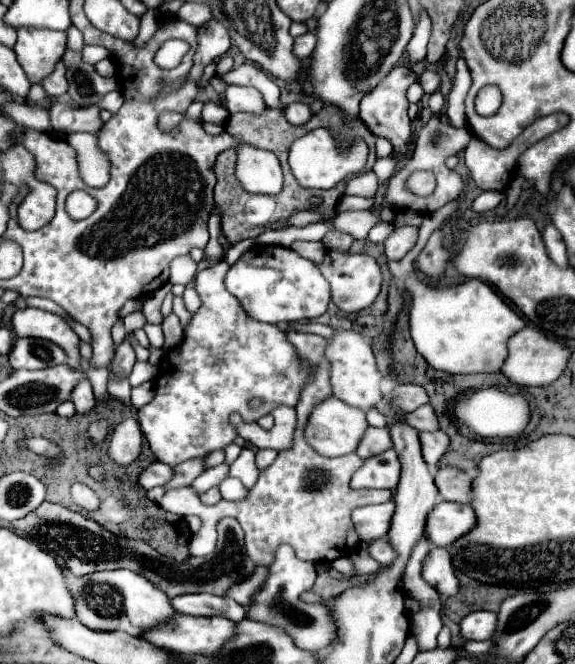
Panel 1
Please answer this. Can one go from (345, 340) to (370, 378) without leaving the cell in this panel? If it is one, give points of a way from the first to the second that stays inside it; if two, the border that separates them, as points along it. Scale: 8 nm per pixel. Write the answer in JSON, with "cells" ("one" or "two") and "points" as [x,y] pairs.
{"cells":"one","points":[[362,368]]}

